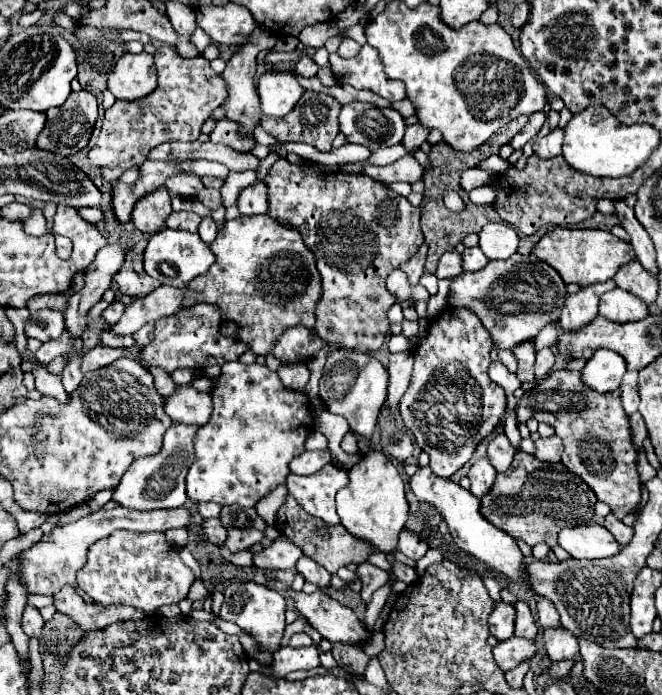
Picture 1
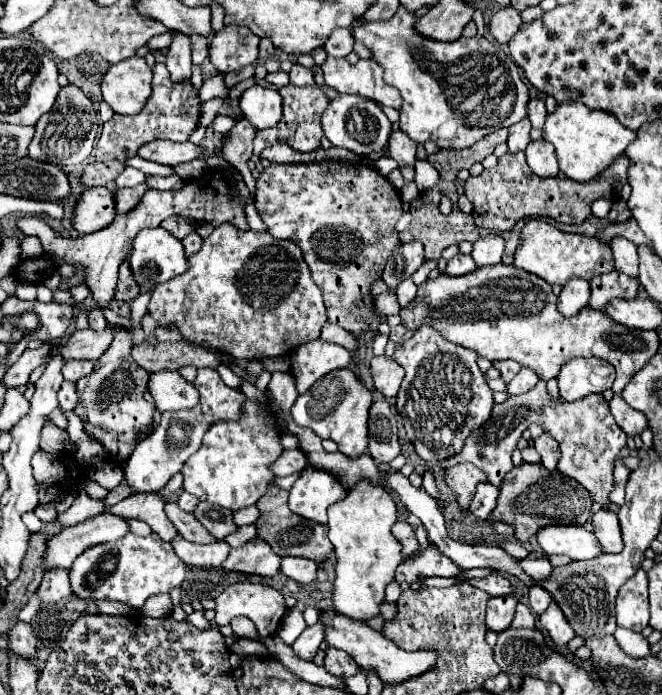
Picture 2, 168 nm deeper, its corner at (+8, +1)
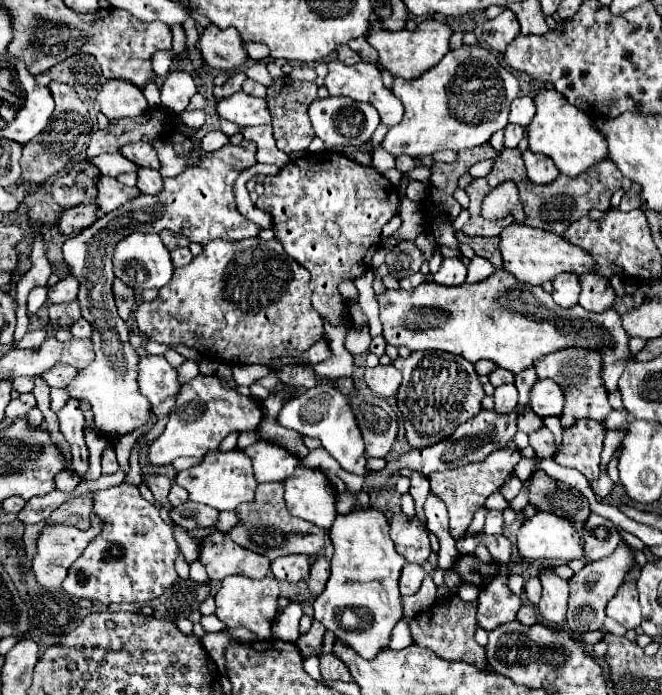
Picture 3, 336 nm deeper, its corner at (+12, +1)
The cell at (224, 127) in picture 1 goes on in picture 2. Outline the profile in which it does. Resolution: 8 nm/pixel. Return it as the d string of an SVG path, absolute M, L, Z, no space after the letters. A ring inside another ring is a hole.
M246 119L236 121L236 127L230 131L230 137L224 139L224 149L222 149L224 159L242 173L246 187L252 191L256 181L248 169L248 159L252 157L254 135L256 135L256 129L252 129L252 125Z

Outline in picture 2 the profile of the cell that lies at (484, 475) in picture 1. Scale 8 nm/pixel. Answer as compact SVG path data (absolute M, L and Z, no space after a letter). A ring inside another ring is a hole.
M492 483L478 485L472 505L470 505L470 513L476 519L488 519L492 515L492 511L496 509L496 497L498 497L498 489Z

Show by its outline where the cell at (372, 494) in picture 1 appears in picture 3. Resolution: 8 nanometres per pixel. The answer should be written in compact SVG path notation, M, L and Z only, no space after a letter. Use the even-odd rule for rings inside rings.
M352 509L346 515L338 515L330 527L330 541L334 545L332 573L326 583L326 589L314 601L314 619L324 627L336 627L336 637L346 645L354 647L362 657L376 657L376 653L388 647L390 631L396 621L402 619L402 601L398 591L400 569L406 563L404 557L394 549L394 543L388 535L388 519L382 511ZM352 609L356 613L356 629L342 625L342 613Z

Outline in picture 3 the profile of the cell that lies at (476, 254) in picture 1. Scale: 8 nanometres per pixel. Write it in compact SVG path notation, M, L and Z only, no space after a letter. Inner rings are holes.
M458 257L444 259L434 281L440 285L462 285L466 281L466 265Z

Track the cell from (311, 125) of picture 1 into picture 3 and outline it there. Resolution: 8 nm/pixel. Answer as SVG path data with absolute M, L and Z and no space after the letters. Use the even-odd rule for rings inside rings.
M288 77L276 79L274 85L268 87L268 109L272 113L272 127L274 127L274 139L278 149L284 153L296 153L296 151L306 151L308 145L314 139L312 133L312 123L308 119L308 105L316 99L316 89L318 85L312 81L292 81Z

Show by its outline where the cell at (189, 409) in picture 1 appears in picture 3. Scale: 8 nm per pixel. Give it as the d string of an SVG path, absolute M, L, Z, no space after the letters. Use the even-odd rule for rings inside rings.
M142 355L138 369L140 393L152 403L152 407L160 405L168 397L178 397L182 387L178 371L162 355Z

